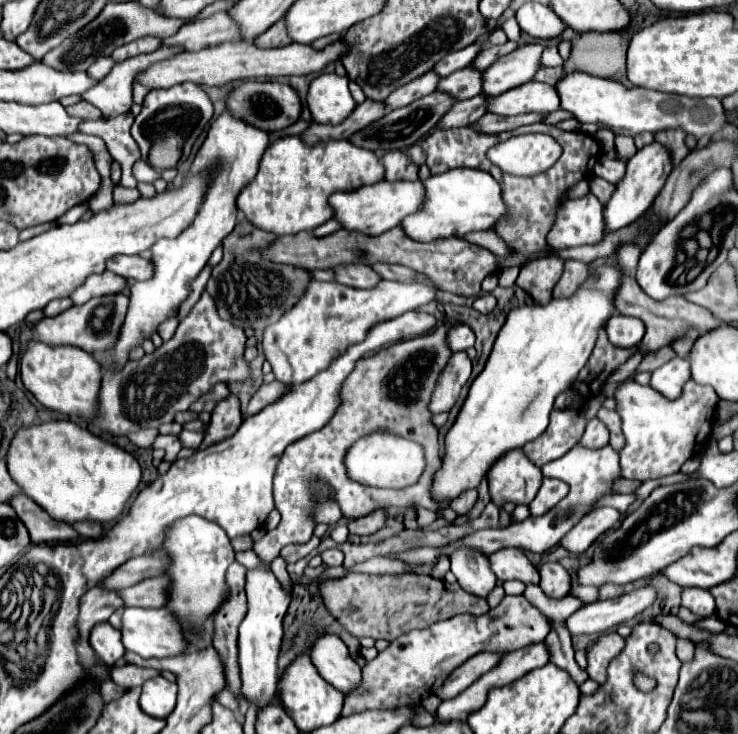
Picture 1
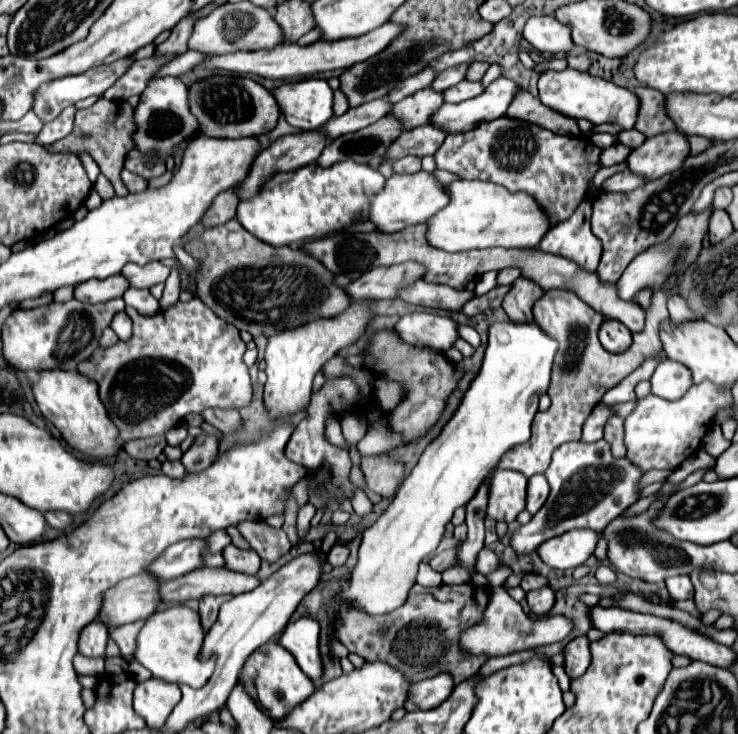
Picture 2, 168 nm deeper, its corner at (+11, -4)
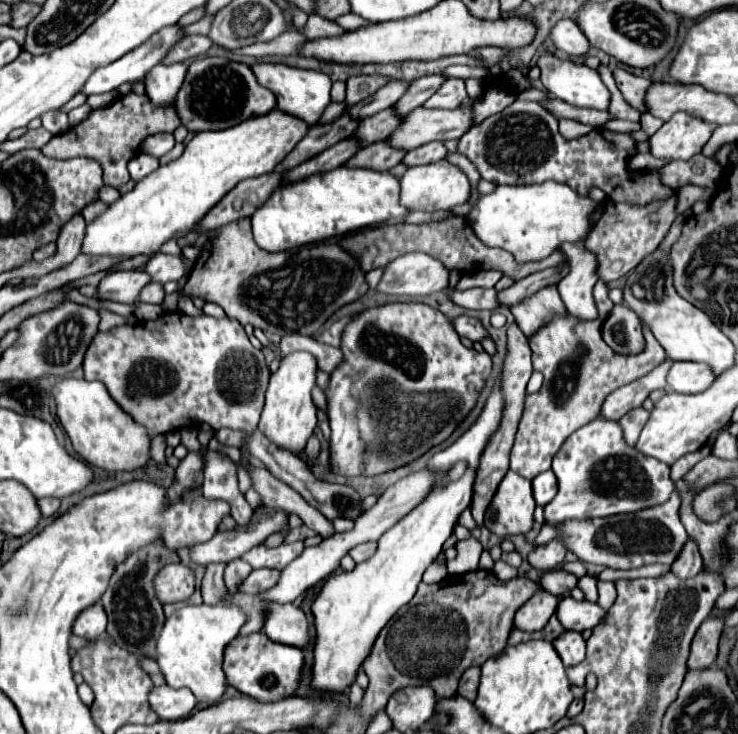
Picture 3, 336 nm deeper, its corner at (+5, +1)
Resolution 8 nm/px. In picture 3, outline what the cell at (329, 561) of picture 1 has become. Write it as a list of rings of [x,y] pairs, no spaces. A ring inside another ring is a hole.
[[[361,543],[361,545],[353,547],[353,549],[349,551],[349,555],[353,557],[353,561],[355,561],[355,563],[359,563],[359,561],[367,559],[373,551],[375,551],[375,543]]]

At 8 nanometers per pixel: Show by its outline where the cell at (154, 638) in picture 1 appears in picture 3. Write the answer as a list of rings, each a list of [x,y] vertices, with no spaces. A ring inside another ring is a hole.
[[[187,605],[165,619],[161,635],[157,639],[157,663],[169,687],[189,687],[199,703],[213,705],[221,701],[225,691],[223,651],[227,643],[235,639],[243,625],[243,611],[235,607],[211,607],[211,605]]]

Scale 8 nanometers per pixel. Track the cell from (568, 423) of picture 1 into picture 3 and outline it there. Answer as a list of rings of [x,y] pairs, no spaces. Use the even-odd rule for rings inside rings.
[[[599,279],[593,289],[599,313],[597,319],[585,321],[571,313],[557,313],[547,325],[543,325],[535,335],[529,337],[529,345],[533,351],[533,369],[541,371],[545,381],[539,393],[527,395],[525,411],[515,435],[515,445],[511,449],[511,469],[525,479],[533,479],[539,473],[551,469],[551,461],[563,441],[573,431],[591,423],[599,415],[599,409],[609,393],[647,375],[667,359],[663,347],[647,327],[643,329],[645,349],[639,355],[619,355],[601,339],[601,323],[613,309],[607,291],[607,283]]]

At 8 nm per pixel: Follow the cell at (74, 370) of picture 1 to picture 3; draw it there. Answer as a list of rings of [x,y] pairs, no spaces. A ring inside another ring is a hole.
[[[65,377],[55,385],[55,405],[57,417],[67,431],[73,449],[89,465],[103,467],[107,471],[129,471],[147,463],[151,441],[147,431],[135,425],[131,415],[111,399],[103,383]]]

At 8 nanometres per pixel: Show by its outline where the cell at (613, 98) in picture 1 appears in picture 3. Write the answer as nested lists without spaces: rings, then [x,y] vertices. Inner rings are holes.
[[[541,55],[537,65],[541,67],[541,83],[545,85],[549,95],[553,95],[569,105],[575,105],[575,107],[589,107],[589,109],[597,109],[597,111],[609,109],[611,93],[595,69],[591,69],[583,63],[573,63],[569,59],[559,59],[555,55]]]

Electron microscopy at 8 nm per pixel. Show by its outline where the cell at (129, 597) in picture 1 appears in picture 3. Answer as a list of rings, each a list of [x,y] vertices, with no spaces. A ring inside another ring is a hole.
[[[255,569],[251,571],[241,583],[239,583],[239,593],[255,593],[255,591],[263,591],[267,587],[275,585],[275,579],[279,577],[277,569]]]

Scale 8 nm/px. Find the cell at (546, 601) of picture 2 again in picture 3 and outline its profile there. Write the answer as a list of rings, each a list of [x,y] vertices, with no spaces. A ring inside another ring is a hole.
[[[537,591],[517,613],[513,625],[523,631],[539,631],[545,627],[549,617],[555,613],[559,603],[559,597],[547,593],[547,591]]]

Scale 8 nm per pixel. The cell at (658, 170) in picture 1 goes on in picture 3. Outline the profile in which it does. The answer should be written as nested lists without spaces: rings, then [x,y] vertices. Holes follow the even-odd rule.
[[[675,113],[667,123],[663,123],[663,127],[653,137],[649,137],[651,155],[665,161],[687,161],[693,155],[701,153],[713,129],[715,127],[699,123],[699,119]]]

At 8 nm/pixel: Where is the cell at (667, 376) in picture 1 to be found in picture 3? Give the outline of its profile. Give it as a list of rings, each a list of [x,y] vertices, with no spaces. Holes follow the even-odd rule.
[[[675,361],[667,373],[667,385],[677,393],[701,393],[715,381],[705,363]]]

